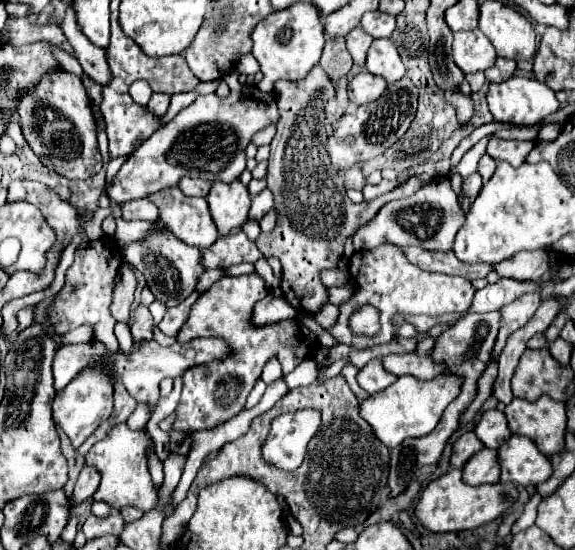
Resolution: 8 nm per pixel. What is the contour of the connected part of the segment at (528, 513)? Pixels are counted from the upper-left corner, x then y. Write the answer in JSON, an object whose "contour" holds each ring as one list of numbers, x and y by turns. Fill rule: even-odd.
{"contour":[[535,492,535,494,531,496,531,500,525,504,525,508,523,508,521,516,515,520,511,534,517,534,517,532,521,532,521,530,525,530,525,528,529,528,529,526,533,526,533,524,535,524,539,502,541,502,541,496]]}

